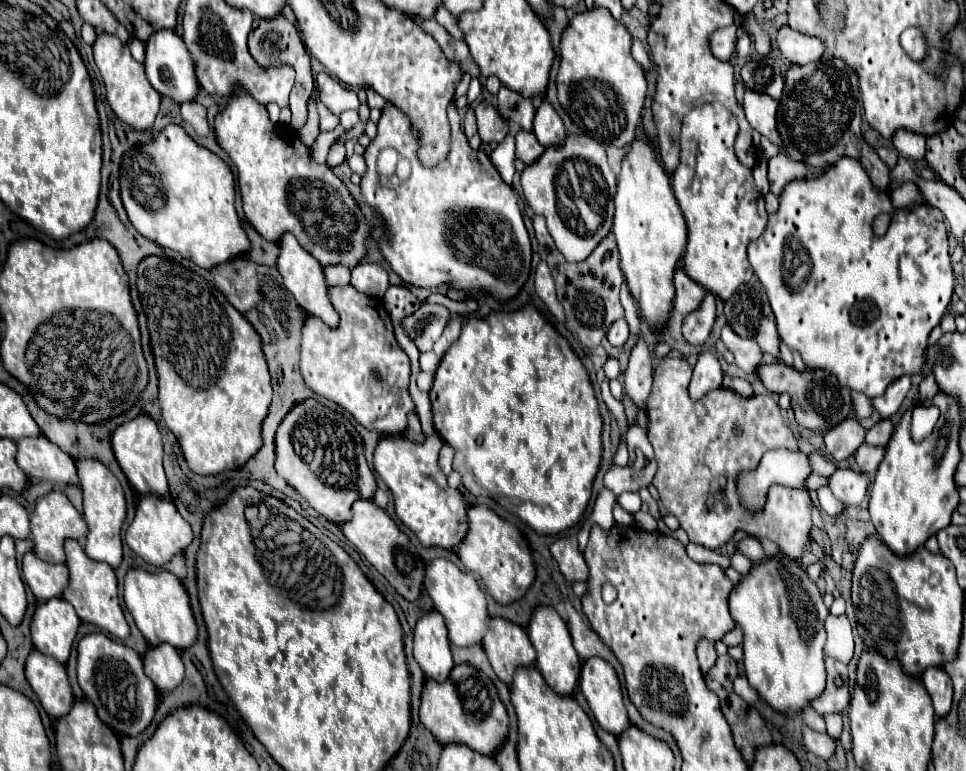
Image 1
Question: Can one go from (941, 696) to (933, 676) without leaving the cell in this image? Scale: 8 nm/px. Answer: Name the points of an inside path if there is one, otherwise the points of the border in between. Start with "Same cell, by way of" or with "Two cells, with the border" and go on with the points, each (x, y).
Same cell, by way of (934, 687)

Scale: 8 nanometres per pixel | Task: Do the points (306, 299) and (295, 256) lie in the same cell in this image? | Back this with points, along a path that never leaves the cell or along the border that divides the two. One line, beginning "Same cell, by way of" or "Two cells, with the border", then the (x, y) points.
Same cell, by way of (305, 299)

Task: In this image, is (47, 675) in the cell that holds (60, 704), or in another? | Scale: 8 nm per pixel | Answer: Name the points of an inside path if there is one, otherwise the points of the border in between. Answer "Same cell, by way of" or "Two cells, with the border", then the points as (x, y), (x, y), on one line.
Same cell, by way of (52, 700)

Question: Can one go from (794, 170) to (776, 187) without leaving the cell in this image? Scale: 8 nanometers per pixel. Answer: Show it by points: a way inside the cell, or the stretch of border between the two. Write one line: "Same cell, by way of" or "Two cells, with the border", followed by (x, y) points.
Same cell, by way of (781, 175)

